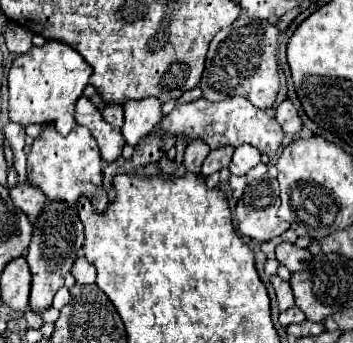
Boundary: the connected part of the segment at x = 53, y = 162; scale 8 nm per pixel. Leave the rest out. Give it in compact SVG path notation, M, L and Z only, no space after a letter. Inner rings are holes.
M52 123L44 125L42 133L34 139L32 149L28 153L28 181L32 185L40 187L48 199L60 199L60 201L68 201L70 205L74 205L78 201L78 197L86 195L92 201L92 205L96 207L96 211L100 211L100 213L108 205L108 193L102 185L102 159L96 149L96 139L92 139L92 133L88 133L88 129L84 129L82 125L74 127L68 135L60 135Z

